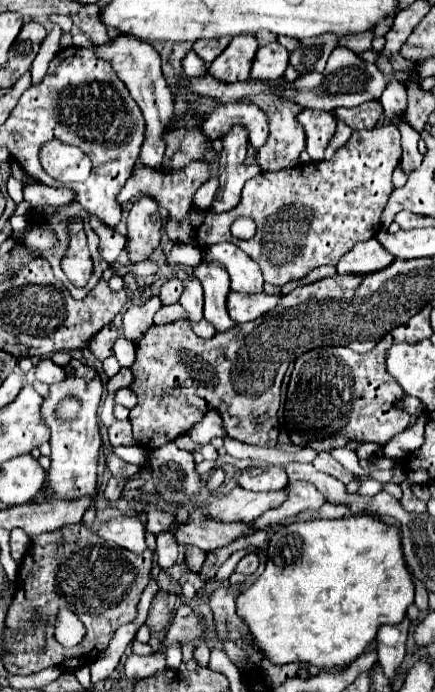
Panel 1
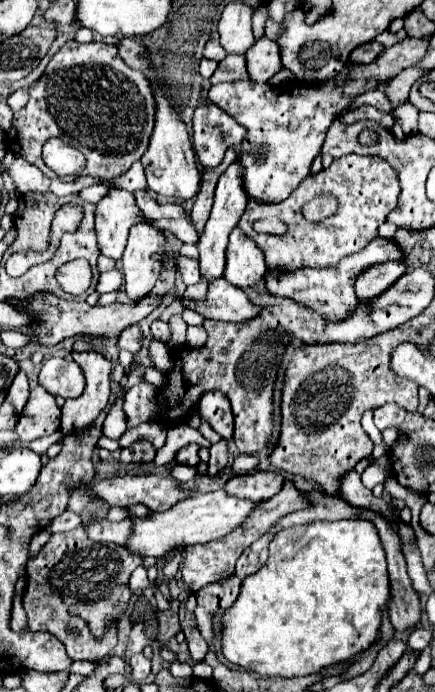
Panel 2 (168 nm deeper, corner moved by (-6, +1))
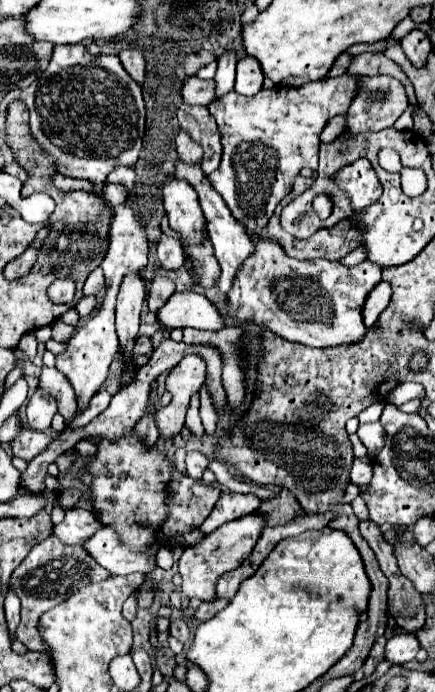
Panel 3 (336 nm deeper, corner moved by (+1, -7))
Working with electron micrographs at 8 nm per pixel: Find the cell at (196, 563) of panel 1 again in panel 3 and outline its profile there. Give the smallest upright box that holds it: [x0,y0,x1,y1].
[179,512,267,600]

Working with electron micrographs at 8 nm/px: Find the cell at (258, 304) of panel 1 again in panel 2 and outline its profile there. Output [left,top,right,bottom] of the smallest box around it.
[180,278,260,322]

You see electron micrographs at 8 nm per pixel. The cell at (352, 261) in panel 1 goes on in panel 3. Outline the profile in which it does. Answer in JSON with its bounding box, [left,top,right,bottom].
[363,280,391,326]

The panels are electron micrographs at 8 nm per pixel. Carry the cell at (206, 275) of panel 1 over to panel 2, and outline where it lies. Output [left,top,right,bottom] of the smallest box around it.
[198,162,248,282]

